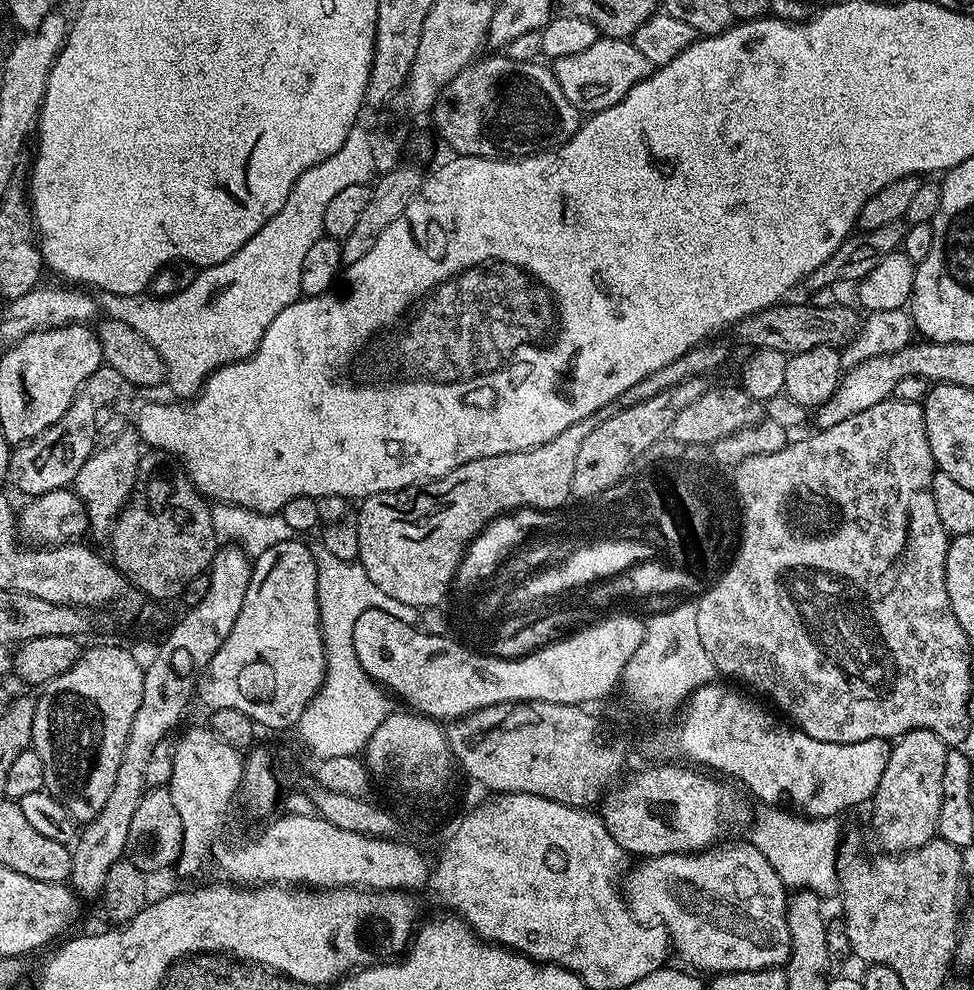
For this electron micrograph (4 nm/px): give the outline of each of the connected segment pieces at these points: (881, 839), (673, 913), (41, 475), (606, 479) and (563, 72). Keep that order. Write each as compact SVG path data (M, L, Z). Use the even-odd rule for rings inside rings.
M910 730L892 744L890 762L886 762L886 774L882 774L882 782L878 782L878 790L872 795L872 828L876 831L876 840L883 851L888 854L909 852L936 836L938 826L938 810L942 806L942 774L946 774L946 758L950 751L938 734L930 730Z
M750 842L724 843L695 854L679 852L641 859L640 868L633 872L631 869L622 880L622 895L632 917L649 926L659 922L668 934L675 955L677 952L685 965L701 968L696 969L701 973L749 972L787 965L790 954L790 926L786 922L789 889L782 878L778 878L774 866L770 866L768 857Z
M107 366L94 370L64 417L35 440L29 440L13 451L8 471L11 487L25 492L28 498L68 488L75 481L78 470L82 470L86 458L90 458L98 446L124 431L133 415L132 395L132 384L126 382L118 370Z
M704 376L691 377L662 390L648 401L619 409L612 417L606 418L594 430L590 430L590 434L586 434L582 441L574 466L573 484L576 492L587 495L589 492L600 491L600 488L606 490L628 476L626 466L632 456L647 444L653 446L653 441L674 422L674 418L678 418L678 414L682 414L682 410L686 410L686 406L690 406L690 402L698 402L698 398L708 392L710 384L706 381L708 380Z
M601 38L594 42L594 46L589 46L578 54L566 54L566 58L558 58L551 65L551 69L558 78L558 86L562 86L562 94L566 94L566 98L570 98L572 105L579 108L581 113L591 114L622 102L622 98L626 98L626 94L630 94L630 90L634 90L638 82L645 80L654 71L654 66L632 45L631 39Z

